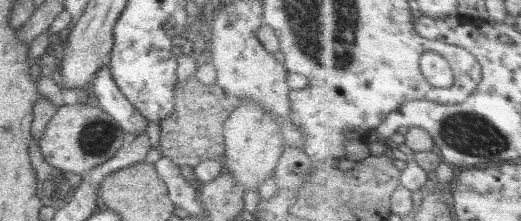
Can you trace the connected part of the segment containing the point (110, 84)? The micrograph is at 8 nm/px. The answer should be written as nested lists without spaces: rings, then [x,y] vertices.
[[[110,67],[99,69],[91,84],[98,99],[94,104],[106,111],[125,133],[134,136],[145,133],[149,120],[121,93],[111,77]]]

